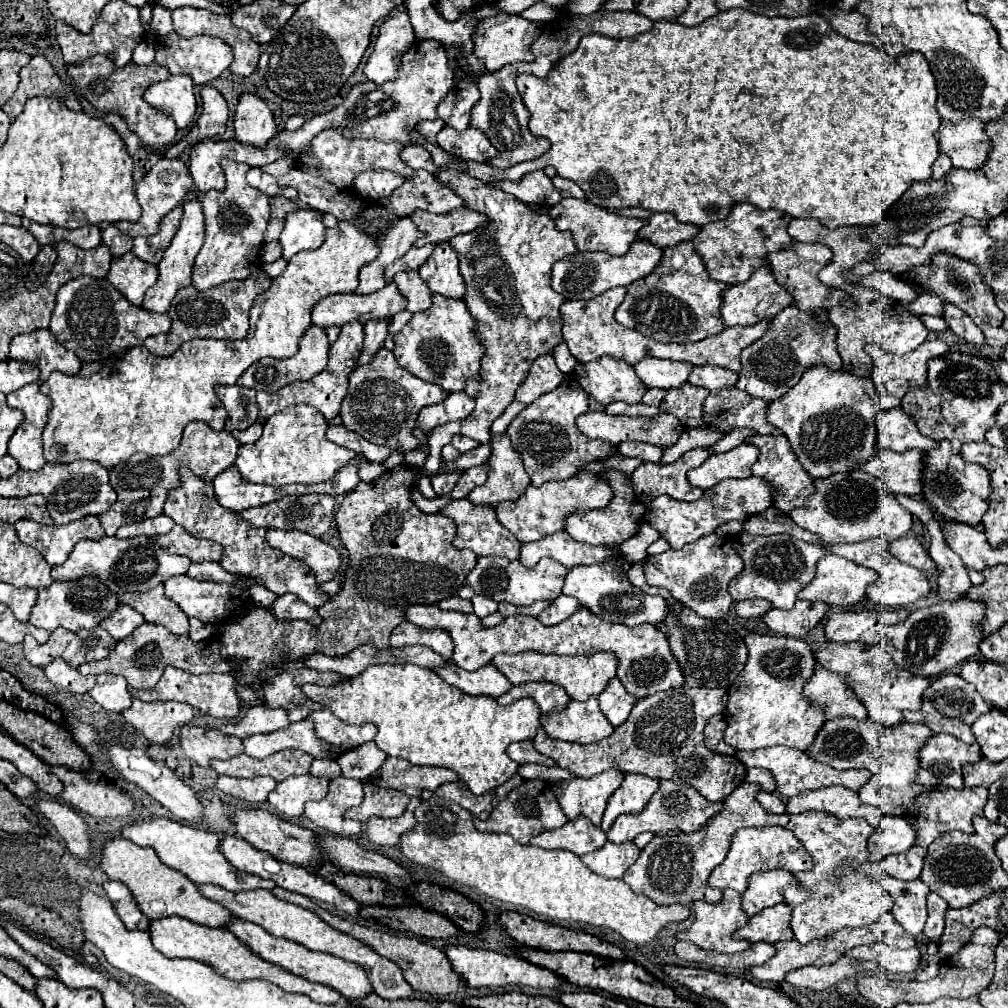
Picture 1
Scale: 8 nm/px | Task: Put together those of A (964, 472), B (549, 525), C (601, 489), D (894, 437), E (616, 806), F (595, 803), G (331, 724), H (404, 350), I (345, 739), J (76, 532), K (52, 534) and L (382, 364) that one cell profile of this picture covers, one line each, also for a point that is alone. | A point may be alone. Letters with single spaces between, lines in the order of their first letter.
A
B C
D
E
F
G I
H
J K
L

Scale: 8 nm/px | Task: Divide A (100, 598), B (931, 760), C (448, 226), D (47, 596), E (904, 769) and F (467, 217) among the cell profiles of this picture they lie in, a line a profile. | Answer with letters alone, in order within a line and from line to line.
A D
B
C F
E

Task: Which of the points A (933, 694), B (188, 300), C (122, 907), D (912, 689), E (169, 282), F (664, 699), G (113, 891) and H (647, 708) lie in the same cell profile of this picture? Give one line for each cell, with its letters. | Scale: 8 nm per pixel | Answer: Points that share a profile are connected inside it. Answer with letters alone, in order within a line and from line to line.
A
B
C G
D
E
F H

